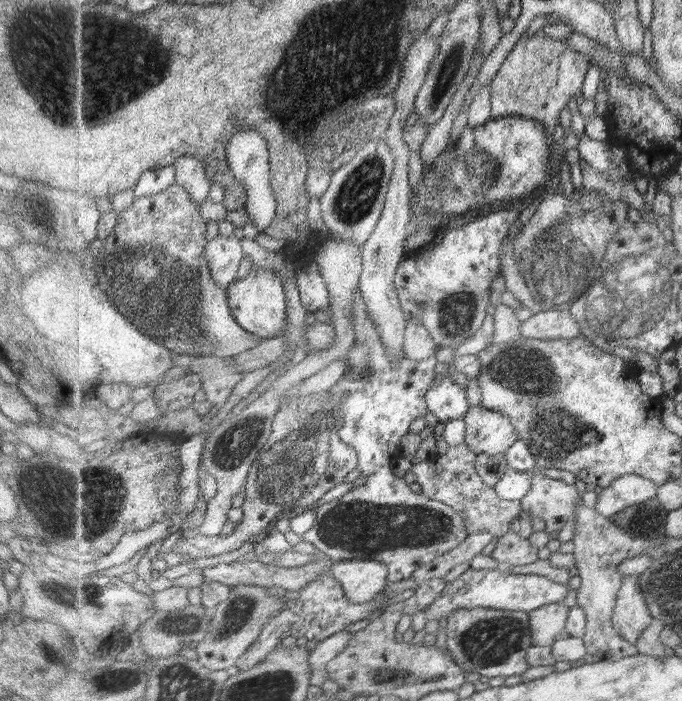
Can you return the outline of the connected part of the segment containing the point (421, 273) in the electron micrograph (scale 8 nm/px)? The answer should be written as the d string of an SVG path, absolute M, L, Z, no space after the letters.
M521 210L493 212L446 232L437 246L407 255L401 261L394 283L407 321L421 320L441 350L459 348L486 321L485 308L490 304L491 284L502 269L501 242L519 214Z

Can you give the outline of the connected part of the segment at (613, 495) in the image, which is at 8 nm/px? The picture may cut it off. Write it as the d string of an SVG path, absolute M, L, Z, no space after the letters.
M628 474L619 477L604 488L597 496L595 505L603 516L612 517L622 510L641 502L650 501L658 496L658 485L648 478L638 474Z

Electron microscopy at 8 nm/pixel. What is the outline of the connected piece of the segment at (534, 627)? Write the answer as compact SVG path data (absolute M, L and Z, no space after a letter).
M562 602L547 604L528 613L534 646L551 647L566 635L569 614L570 608Z

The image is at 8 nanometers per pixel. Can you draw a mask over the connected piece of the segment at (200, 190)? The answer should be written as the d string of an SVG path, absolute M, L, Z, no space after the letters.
M183 156L173 165L177 184L183 185L195 202L202 204L207 201L212 179L206 173L203 162L195 156Z

